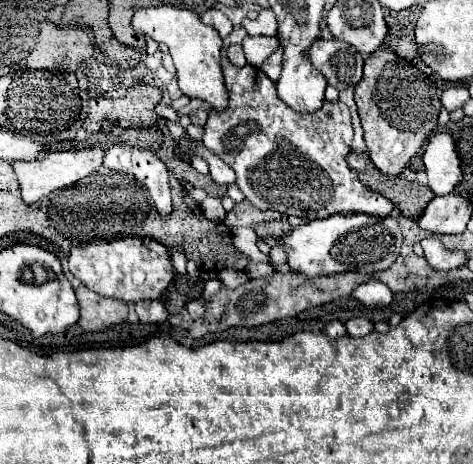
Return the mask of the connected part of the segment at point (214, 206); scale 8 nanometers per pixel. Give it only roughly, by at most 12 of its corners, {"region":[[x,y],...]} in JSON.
{"region":[[206,197],[202,207],[208,221],[224,221],[220,199]]}

